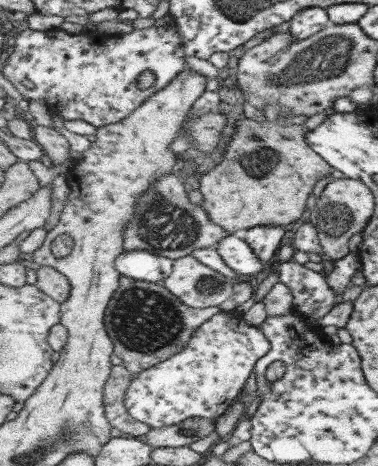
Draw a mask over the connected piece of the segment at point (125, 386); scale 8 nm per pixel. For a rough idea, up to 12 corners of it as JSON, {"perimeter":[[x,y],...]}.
{"perimeter":[[112,368],[106,383],[106,414],[123,435],[146,436],[152,429],[131,416],[127,391],[136,374]]}

